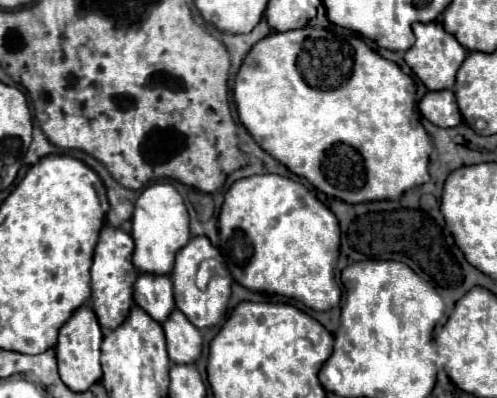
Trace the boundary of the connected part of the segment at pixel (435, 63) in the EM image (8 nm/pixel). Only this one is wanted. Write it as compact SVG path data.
M414 23L414 35L416 43L406 51L404 61L408 67L420 77L420 81L430 89L430 91L442 91L442 89L452 89L454 87L454 77L462 61L466 59L466 49L450 35L444 31L442 23Z

